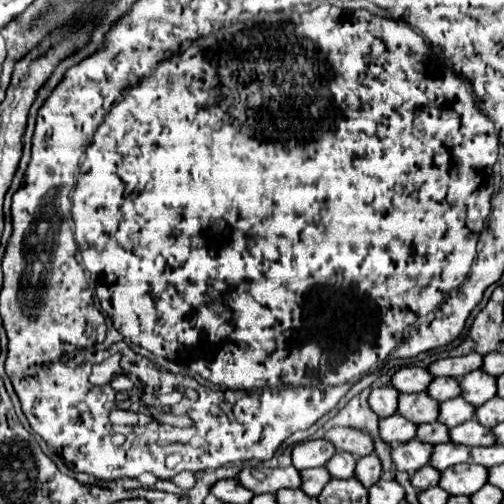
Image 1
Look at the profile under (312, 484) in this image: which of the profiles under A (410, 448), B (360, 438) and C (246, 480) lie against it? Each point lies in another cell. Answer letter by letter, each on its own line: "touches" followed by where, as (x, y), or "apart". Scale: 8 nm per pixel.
A: apart
B: apart
C: touches (300, 479)

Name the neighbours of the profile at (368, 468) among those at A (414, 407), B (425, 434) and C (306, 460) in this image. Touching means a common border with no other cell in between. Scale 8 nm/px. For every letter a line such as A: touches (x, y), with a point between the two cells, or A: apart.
A: apart
B: apart
C: apart

